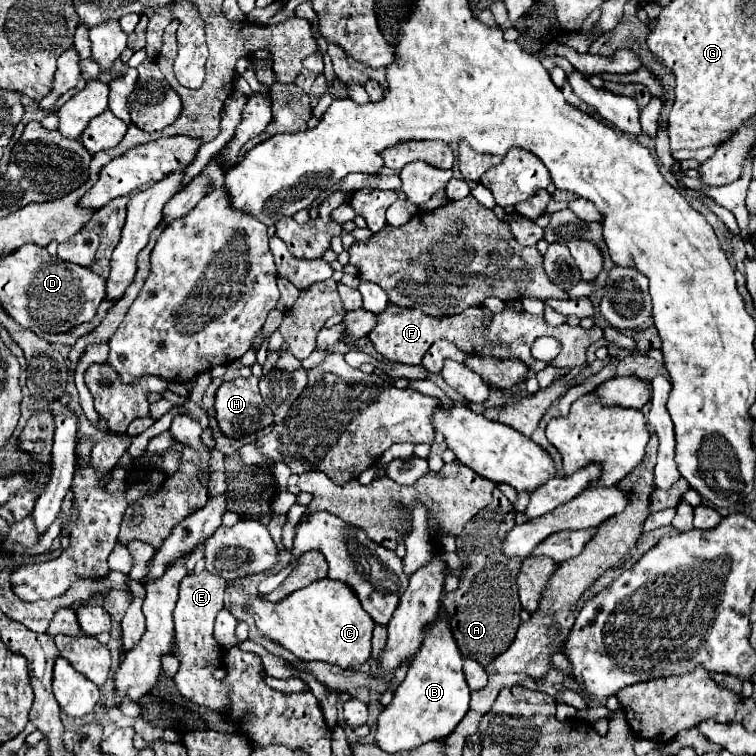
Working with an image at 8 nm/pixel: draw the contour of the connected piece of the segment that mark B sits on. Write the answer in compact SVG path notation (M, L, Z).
M444 613L426 631L424 643L416 653L406 679L394 689L390 705L378 717L376 745L386 753L410 751L430 741L444 741L468 711L470 689L462 673L462 655L456 647Z

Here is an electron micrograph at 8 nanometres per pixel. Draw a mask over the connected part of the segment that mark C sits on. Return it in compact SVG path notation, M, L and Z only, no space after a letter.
M314 581L308 587L294 591L278 605L272 605L256 595L248 603L246 613L254 617L256 627L264 637L276 641L302 661L324 661L338 665L340 669L354 669L370 659L374 621L362 609L352 589L348 589L348 585L340 585L340 581Z

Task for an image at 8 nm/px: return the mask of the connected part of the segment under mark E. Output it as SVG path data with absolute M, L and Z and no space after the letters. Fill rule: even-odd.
M208 571L198 575L188 573L180 583L180 599L174 607L174 637L172 637L172 655L180 659L180 669L174 675L174 683L182 697L194 701L196 705L208 707L218 713L230 709L228 685L214 679L214 671L224 665L224 647L214 639L214 619L216 613L224 607L224 587L226 581Z

